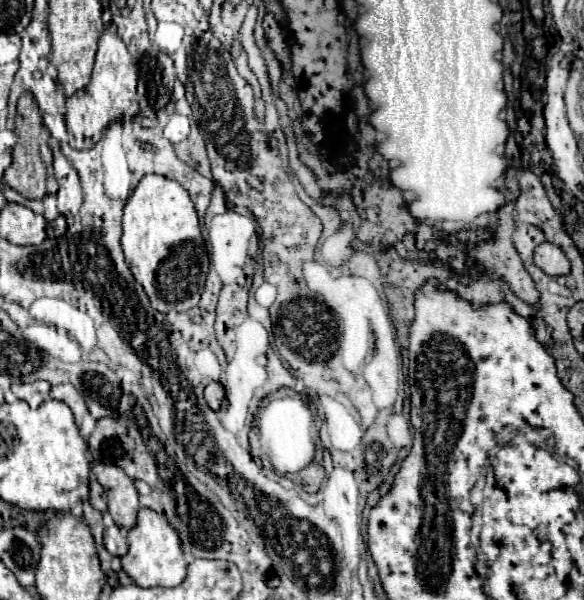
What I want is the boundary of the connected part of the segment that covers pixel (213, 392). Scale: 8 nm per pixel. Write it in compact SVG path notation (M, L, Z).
M210 383L204 389L204 397L206 397L206 403L210 405L210 409L212 411L218 411L220 409L220 403L224 399L224 387L220 383Z

